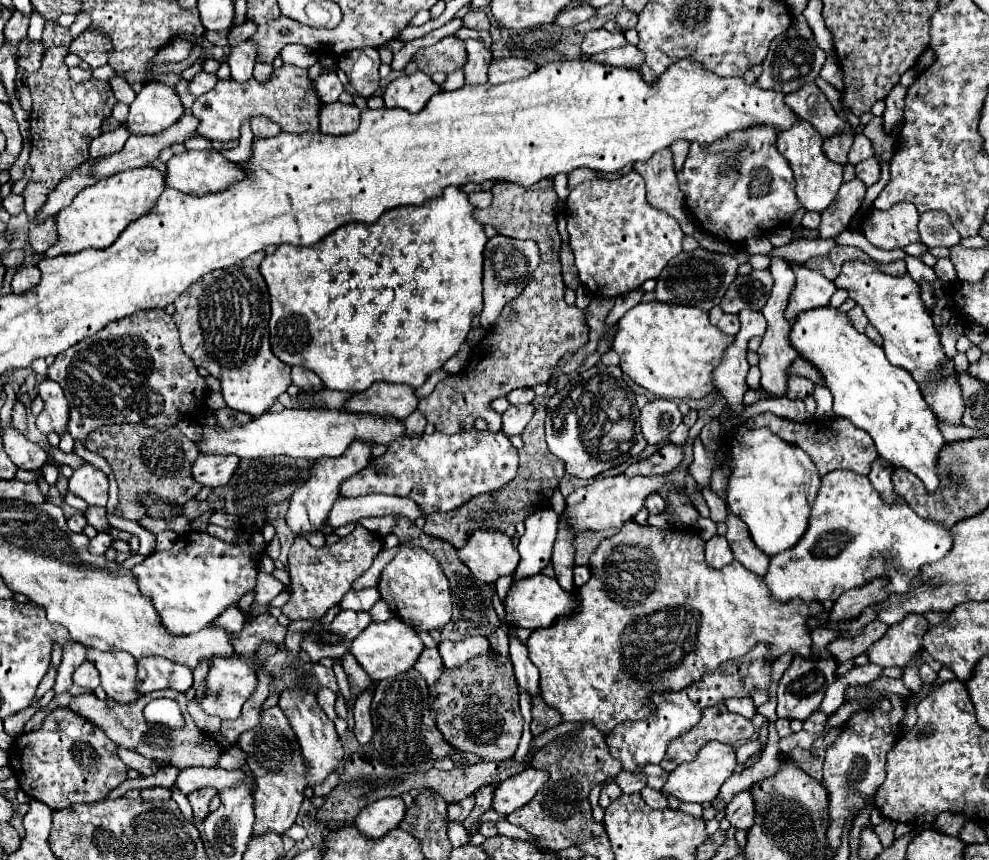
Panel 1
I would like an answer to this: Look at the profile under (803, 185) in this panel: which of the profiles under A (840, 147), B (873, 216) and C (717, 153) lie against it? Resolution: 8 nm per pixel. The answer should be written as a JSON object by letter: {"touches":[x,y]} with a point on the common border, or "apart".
{"A":{"touches":[827,156]},"B":"apart","C":{"touches":[791,169]}}

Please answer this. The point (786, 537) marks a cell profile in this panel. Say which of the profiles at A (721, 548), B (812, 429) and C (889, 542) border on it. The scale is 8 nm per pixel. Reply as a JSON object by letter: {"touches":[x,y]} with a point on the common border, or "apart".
{"A":"apart","B":{"touches":[788,442]},"C":{"touches":[808,522]}}

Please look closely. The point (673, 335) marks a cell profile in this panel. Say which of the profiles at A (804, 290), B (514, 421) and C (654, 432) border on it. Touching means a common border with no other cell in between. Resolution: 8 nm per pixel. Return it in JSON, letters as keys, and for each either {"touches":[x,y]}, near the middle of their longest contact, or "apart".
{"A":"apart","B":"apart","C":{"touches":[662,397]}}

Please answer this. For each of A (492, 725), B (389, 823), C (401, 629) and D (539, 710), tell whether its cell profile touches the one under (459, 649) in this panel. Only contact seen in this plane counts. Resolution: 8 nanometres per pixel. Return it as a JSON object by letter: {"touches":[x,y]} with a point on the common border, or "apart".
{"A":{"touches":[467,660]},"B":"apart","C":"apart","D":"apart"}

